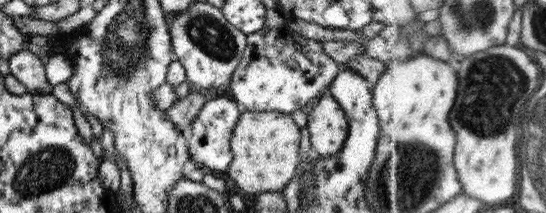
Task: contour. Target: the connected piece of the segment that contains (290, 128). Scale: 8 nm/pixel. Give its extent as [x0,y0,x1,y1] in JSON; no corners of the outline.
[228,111,300,195]

